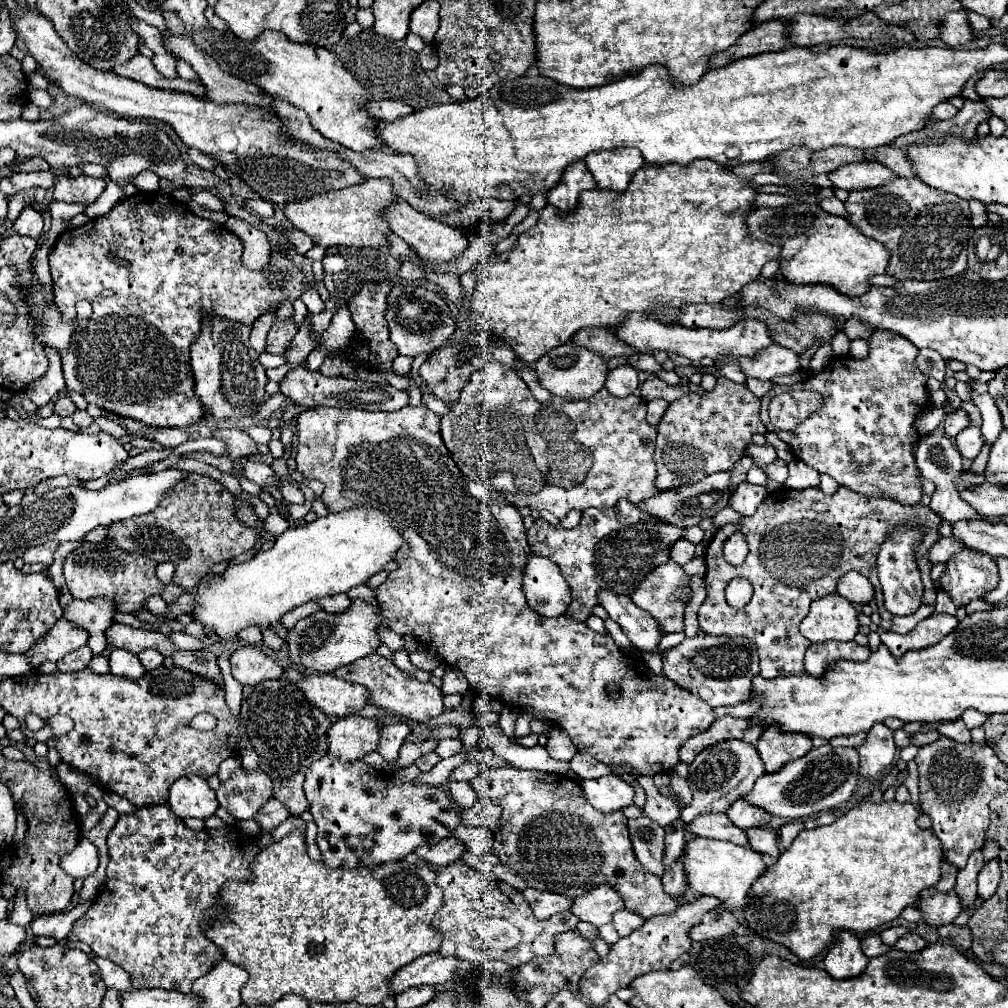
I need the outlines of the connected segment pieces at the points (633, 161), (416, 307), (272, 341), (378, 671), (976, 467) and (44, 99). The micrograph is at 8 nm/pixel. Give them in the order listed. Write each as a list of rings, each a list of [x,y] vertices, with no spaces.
[[[616,148],[588,154],[586,166],[600,190],[622,192],[630,184],[634,172],[644,166],[644,158],[632,148]]]
[[[394,286],[388,294],[386,320],[390,328],[390,340],[396,344],[398,354],[412,358],[418,354],[432,354],[436,348],[444,346],[454,332],[454,320],[448,304],[438,292],[428,290],[426,286]]]
[[[294,320],[288,322],[276,322],[270,332],[268,332],[268,346],[266,352],[270,354],[284,354],[290,346],[290,340],[294,338],[294,334],[298,332],[298,326],[294,324]]]
[[[372,654],[372,656],[366,656],[366,658],[360,658],[344,668],[338,668],[334,672],[334,676],[342,676],[344,680],[348,682],[354,682],[354,684],[362,684],[370,690],[370,704],[378,706],[378,708],[384,708],[388,712],[394,712],[394,714],[402,714],[414,722],[426,722],[430,718],[436,718],[444,712],[444,704],[442,704],[442,692],[440,688],[436,688],[434,684],[422,684],[418,680],[412,680],[408,678],[404,672],[400,672],[392,660],[386,660],[378,654]]]
[[[984,446],[982,448],[982,452],[970,462],[970,466],[968,466],[968,472],[974,472],[974,474],[982,474],[984,472],[984,468],[986,468],[986,462],[988,462],[988,446]]]
[[[28,88],[28,100],[38,108],[50,108],[50,104],[54,102],[46,90],[38,90],[38,88]]]

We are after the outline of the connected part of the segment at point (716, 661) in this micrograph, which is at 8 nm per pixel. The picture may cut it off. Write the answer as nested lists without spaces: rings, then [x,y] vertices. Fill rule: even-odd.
[[[716,636],[686,638],[682,644],[662,654],[664,674],[680,688],[690,690],[708,706],[728,706],[748,702],[752,698],[752,680],[758,674],[756,646],[750,640],[728,640]]]

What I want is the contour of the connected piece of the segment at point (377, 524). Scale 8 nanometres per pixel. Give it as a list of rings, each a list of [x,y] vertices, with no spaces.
[[[354,506],[342,512],[328,514],[324,518],[316,518],[314,522],[298,528],[288,528],[282,532],[270,550],[258,552],[252,560],[230,566],[224,574],[210,574],[208,586],[198,586],[196,592],[196,610],[194,618],[200,620],[204,626],[214,628],[214,632],[224,640],[236,640],[238,630],[248,626],[268,626],[278,622],[288,610],[316,600],[320,596],[348,592],[354,586],[366,584],[370,576],[384,570],[384,566],[394,558],[394,554],[402,548],[404,538],[402,532],[396,528],[392,518],[376,508],[370,506]]]

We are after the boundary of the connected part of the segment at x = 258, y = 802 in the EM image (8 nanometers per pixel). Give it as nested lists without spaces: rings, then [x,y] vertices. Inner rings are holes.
[[[236,770],[216,792],[220,806],[236,820],[252,820],[272,798],[272,780],[264,772]]]

